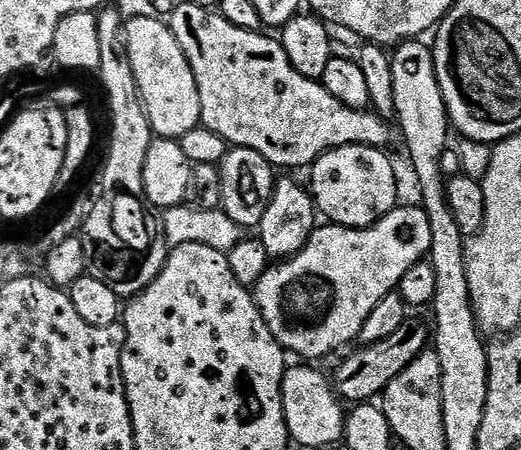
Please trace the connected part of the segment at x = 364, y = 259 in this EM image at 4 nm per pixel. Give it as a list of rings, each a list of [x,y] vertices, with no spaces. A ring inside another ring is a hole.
[[[399,205],[385,215],[380,221],[376,221],[371,227],[340,227],[337,225],[319,226],[310,234],[310,239],[304,245],[304,249],[300,249],[300,253],[296,253],[290,259],[283,259],[270,265],[263,276],[260,277],[257,284],[252,288],[254,300],[258,302],[260,313],[264,317],[264,321],[268,325],[268,329],[272,333],[272,337],[276,337],[276,341],[282,346],[282,350],[291,356],[303,355],[303,360],[314,361],[310,359],[322,359],[325,355],[330,355],[333,351],[341,349],[345,343],[350,343],[353,339],[357,340],[364,329],[364,321],[368,321],[368,313],[372,313],[372,309],[376,309],[376,305],[380,305],[380,301],[384,301],[384,297],[388,297],[401,284],[402,279],[408,273],[408,269],[412,269],[417,263],[423,262],[430,254],[430,246],[432,245],[432,232],[428,217],[421,206],[405,207]]]

